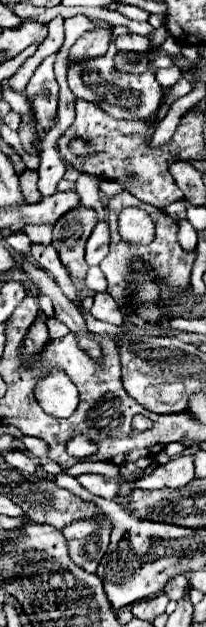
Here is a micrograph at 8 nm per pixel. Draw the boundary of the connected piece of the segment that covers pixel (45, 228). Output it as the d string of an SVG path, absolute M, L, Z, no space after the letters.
M26 225L24 233L30 237L32 243L52 245L52 225Z

